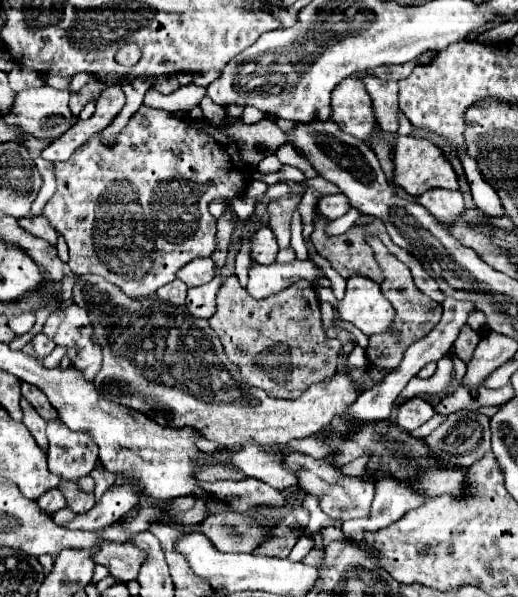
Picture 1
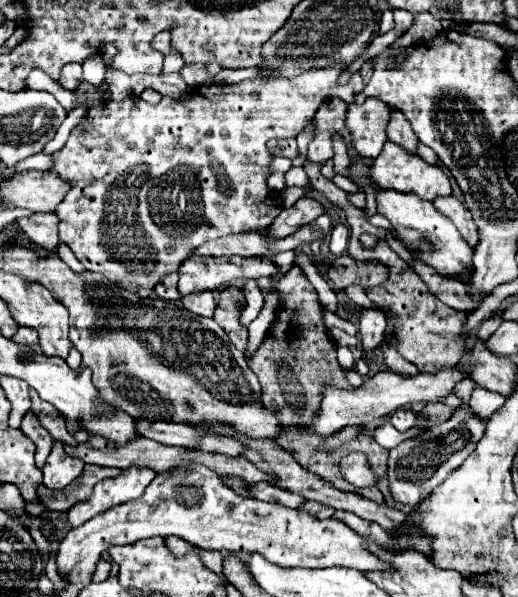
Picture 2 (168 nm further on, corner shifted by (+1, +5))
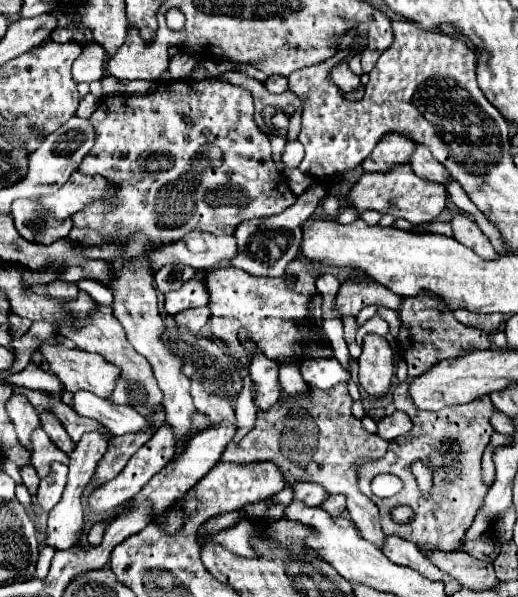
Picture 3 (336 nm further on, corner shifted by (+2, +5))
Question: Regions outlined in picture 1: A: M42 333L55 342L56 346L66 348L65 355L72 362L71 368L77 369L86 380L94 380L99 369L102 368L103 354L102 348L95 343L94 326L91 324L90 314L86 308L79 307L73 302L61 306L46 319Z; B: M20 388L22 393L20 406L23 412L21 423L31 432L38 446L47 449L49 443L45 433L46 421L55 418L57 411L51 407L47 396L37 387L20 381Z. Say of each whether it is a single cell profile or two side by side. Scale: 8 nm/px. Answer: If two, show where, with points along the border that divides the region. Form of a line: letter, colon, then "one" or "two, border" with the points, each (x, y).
A: one
B: two, border (22, 397), (34, 409), (45, 421)

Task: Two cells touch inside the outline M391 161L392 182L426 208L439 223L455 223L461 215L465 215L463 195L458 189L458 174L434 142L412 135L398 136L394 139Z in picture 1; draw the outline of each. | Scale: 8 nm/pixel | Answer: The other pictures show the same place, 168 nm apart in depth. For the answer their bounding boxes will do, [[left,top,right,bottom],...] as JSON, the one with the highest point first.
[[392,135,458,199],[416,188,465,223]]

